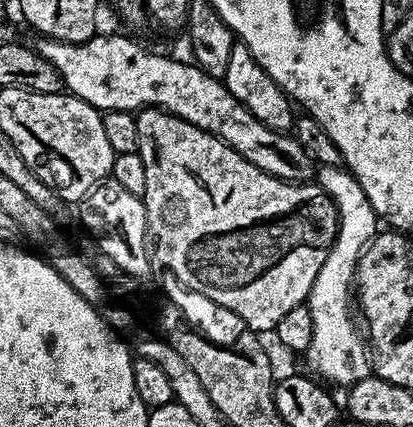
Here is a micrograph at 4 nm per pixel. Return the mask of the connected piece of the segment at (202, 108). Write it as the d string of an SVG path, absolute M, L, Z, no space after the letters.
M97 34L85 44L66 44L60 40L43 38L38 41L37 51L61 74L66 91L78 96L94 108L112 112L135 112L145 108L163 108L177 118L213 134L225 142L241 158L253 162L262 172L278 180L307 182L312 179L311 155L296 142L294 135L269 130L265 122L257 122L218 76L205 74L194 62L182 64L171 56L150 52L127 36L103 36Z

